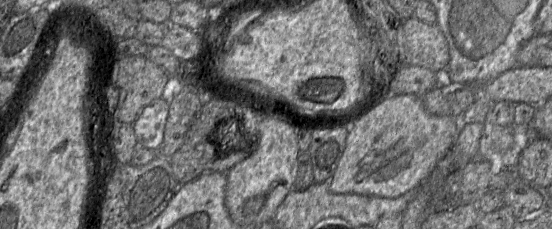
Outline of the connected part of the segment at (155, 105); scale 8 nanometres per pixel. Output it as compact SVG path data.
M161 97L143 108L133 122L138 144L153 150L159 148L163 141L168 110L169 103Z

